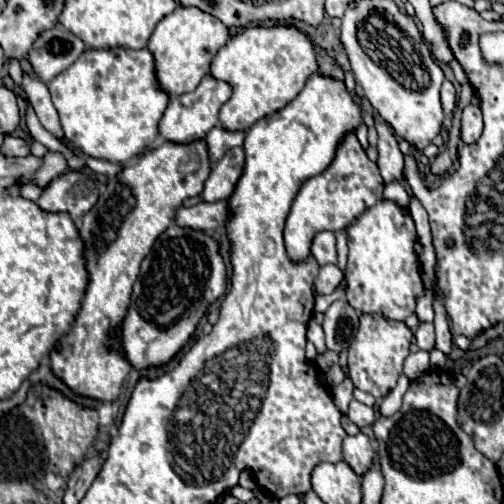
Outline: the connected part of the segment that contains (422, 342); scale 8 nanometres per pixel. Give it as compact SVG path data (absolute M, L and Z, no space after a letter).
M421 322L415 330L415 340L421 350L433 350L435 344L435 328L432 322Z

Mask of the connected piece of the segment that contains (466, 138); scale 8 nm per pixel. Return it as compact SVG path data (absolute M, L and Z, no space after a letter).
M467 106L463 110L463 118L461 118L461 140L465 144L473 144L479 140L481 132L483 132L481 110L477 106Z

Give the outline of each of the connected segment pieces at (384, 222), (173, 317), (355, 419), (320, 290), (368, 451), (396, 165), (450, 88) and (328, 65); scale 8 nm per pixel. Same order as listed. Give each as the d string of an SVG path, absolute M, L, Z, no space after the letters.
M379 200L347 226L349 260L345 268L347 302L361 314L383 314L391 320L405 320L415 310L415 300L423 292L419 258L415 254L417 230L413 218L393 200Z
M171 224L141 264L129 316L125 316L125 328L121 328L121 344L125 344L125 356L129 356L131 366L167 364L187 344L207 306L225 292L225 282L227 272L217 242L203 232Z
M351 400L347 418L349 418L353 424L357 424L359 428L363 428L363 426L369 426L369 424L375 422L375 412L373 412L373 408L369 408L369 406L365 406L365 404L357 402L357 400Z
M325 264L319 268L319 274L315 278L315 294L333 294L343 280L343 272L337 268L337 264Z
M359 432L343 440L343 460L351 466L351 470L357 476L363 476L369 470L373 456L375 456L375 450L371 446L371 440L365 434Z
M373 112L373 120L379 132L377 166L381 170L381 176L387 184L393 180L403 180L403 154L399 150L395 134L391 126L379 116L379 112Z
M445 80L445 82L443 82L443 88L441 88L441 104L443 104L445 114L451 114L451 112L453 112L455 100L457 100L455 86L453 86L449 80Z
M321 50L319 52L319 74L321 76L327 76L327 78L335 78L335 80L343 80L343 70L341 70L341 66L325 52L325 50Z

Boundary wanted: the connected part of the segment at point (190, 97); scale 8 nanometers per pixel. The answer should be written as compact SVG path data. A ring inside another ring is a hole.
M205 76L201 84L193 92L187 92L185 96L171 96L167 110L159 122L161 138L173 144L191 144L197 140L205 140L209 130L217 126L219 108L229 100L229 96L231 96L229 84L213 80L211 76Z

